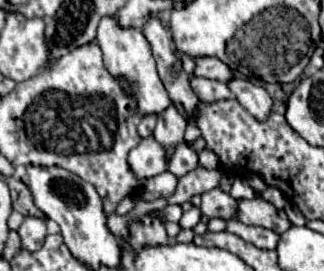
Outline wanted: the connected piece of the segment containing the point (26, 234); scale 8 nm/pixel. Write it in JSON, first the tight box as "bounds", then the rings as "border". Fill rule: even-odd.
{"bounds":[19,217,45,251],"border":[[[25,217],[23,225],[19,227],[21,235],[21,247],[27,251],[37,251],[41,249],[45,241],[45,221],[37,217]]]}

